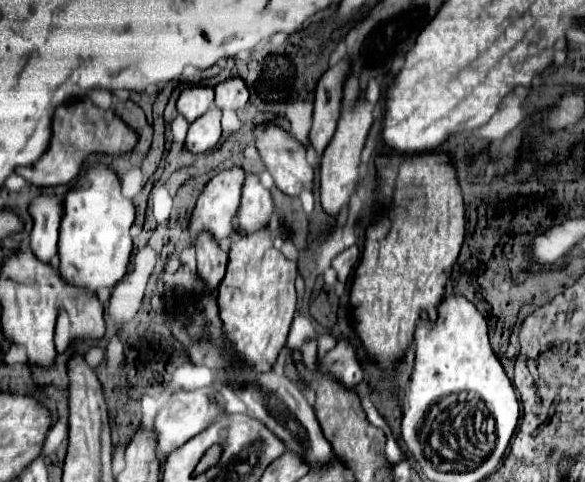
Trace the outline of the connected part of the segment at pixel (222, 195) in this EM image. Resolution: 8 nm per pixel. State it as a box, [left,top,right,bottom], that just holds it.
[189,168,243,240]

